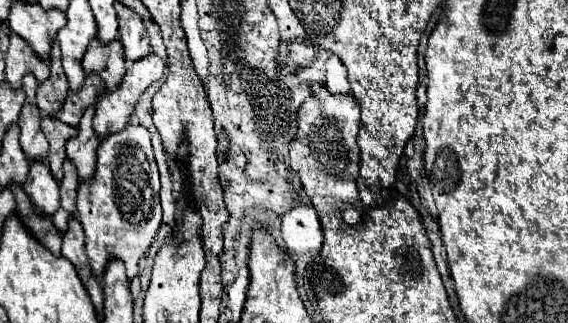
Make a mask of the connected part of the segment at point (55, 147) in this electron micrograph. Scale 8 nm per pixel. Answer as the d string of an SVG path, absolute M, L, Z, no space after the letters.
M45 117L41 121L41 131L45 133L49 141L49 155L47 155L47 165L57 181L63 179L63 161L65 161L65 143L69 137L77 135L75 127L69 127L61 123L57 117Z

